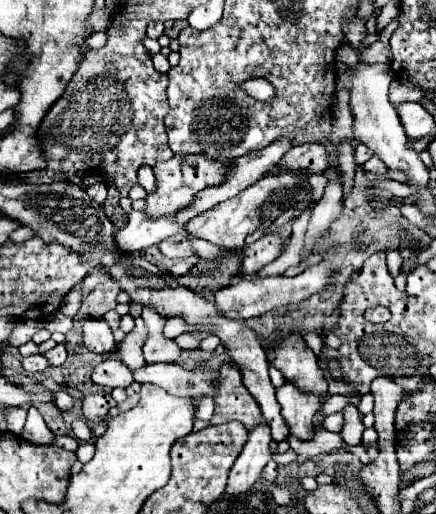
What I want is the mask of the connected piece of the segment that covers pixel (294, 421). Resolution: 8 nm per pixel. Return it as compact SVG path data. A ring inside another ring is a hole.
M283 383L275 393L291 435L309 441L313 437L313 417L319 411L319 399L315 399L315 395L303 395L303 391L291 387L291 383Z

